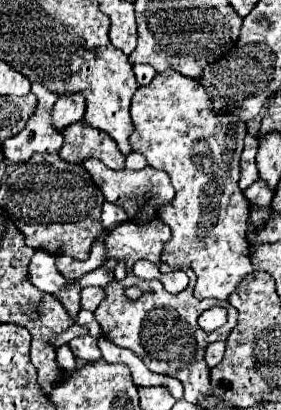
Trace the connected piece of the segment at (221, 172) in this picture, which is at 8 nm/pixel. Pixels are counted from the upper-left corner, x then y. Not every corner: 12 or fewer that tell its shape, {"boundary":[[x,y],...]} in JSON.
{"boundary":[[197,79],[131,99],[129,145],[165,171],[163,263],[227,301],[253,271],[239,155],[247,127]]}

